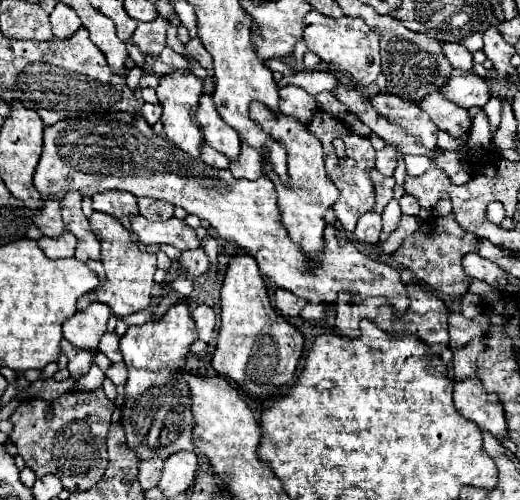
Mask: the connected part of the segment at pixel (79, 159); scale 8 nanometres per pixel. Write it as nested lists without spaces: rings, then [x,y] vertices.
[[[108,112],[108,114],[98,114],[94,118],[74,118],[74,120],[60,120],[54,126],[44,128],[44,152],[38,162],[36,174],[34,174],[34,186],[42,196],[60,196],[70,190],[80,192],[82,196],[94,196],[98,192],[116,188],[116,190],[126,190],[136,196],[148,196],[154,200],[164,200],[174,206],[184,208],[188,214],[196,214],[200,220],[208,220],[210,226],[218,232],[220,238],[224,238],[230,244],[236,244],[242,248],[246,254],[254,256],[260,268],[260,274],[266,278],[276,278],[276,286],[290,290],[292,294],[306,298],[308,302],[336,302],[336,294],[340,290],[348,292],[358,292],[360,296],[386,296],[390,298],[388,302],[394,306],[396,314],[404,314],[408,308],[408,296],[404,290],[404,284],[400,282],[398,270],[372,260],[370,256],[362,254],[356,250],[352,242],[346,246],[340,246],[336,240],[334,228],[328,224],[324,238],[326,238],[326,248],[324,254],[314,262],[302,254],[300,246],[294,244],[288,238],[286,228],[282,226],[280,220],[280,210],[278,210],[278,198],[276,198],[276,188],[270,178],[258,178],[258,180],[238,180],[230,174],[230,170],[216,170],[204,164],[202,160],[190,158],[186,152],[178,150],[170,140],[154,134],[152,126],[136,112]]]

